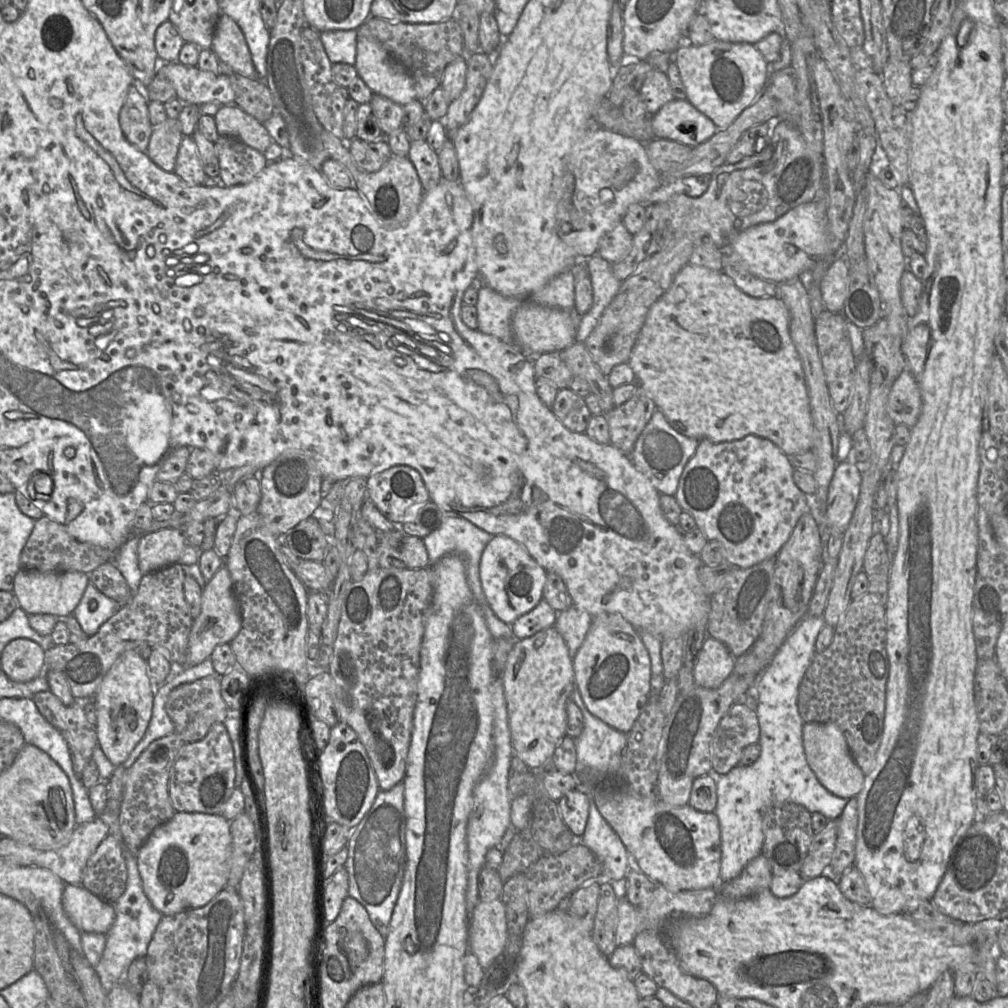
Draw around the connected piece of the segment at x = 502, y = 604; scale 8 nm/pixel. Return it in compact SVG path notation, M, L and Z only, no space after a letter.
M495 535L486 545L480 560L479 576L486 602L498 619L512 625L520 616L533 610L543 599L547 572L529 555L526 549L505 535Z

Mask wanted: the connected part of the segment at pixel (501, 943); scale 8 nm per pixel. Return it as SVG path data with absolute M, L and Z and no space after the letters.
M501 898L477 903L469 927L469 949L486 970L500 956L508 939L506 908Z

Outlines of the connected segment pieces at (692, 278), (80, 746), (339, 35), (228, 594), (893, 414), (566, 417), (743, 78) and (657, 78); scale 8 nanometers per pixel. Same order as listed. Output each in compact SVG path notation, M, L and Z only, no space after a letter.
M687 263L676 274L669 289L650 307L647 313L645 322L639 333L638 339L636 341L636 344L632 350L631 356L628 361L628 364L630 365L630 367L632 368L636 376L636 381L634 383L637 383L639 386L641 386L645 390L648 397L651 398L652 401L654 402L656 409L659 410L664 415L668 424L676 432L678 432L679 434L685 437L696 439L698 441L702 439L706 439L714 444L719 444L721 442L731 442L731 441L741 440L745 438L746 436L752 435L752 436L761 437L763 439L768 439L774 445L776 445L786 456L800 455L800 454L806 453L807 451L811 451L811 448L813 445L813 423L812 423L812 417L811 417L810 402L809 402L807 387L805 383L804 371L803 371L800 357L790 337L789 322L790 322L789 311L786 305L784 304L784 302L780 298L778 297L765 297L765 298L749 297L746 294L744 294L741 290L739 290L735 286L734 282L723 272L714 271L704 267L699 267L699 266L695 266L690 263Z
M48 690L36 693L32 700L41 715L62 734L74 773L82 781L85 766L98 745L96 726L88 722L84 712L89 698L75 698L71 705L65 705Z
M357 29L327 30L320 38L330 62L354 65L357 55Z
M224 564L203 588L201 611L193 620L185 662L181 665L185 668L193 667L210 658L217 645L229 644L236 637L241 624L240 608L232 590L229 570Z
M905 369L891 387L887 413L896 426L903 424L912 428L919 418L921 407L919 386L912 373Z
M569 387L558 390L551 410L570 431L586 433L592 414L584 399L571 391Z
M713 40L701 46L683 45L675 51L674 61L679 68L685 87L686 100L707 116L718 130L727 129L768 86L768 63L753 44Z
M654 69L645 79L639 92L649 114L655 114L666 103L675 99L664 70Z

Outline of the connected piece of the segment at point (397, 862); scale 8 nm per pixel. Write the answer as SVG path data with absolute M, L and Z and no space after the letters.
M404 783L388 791L380 790L371 809L350 832L348 858L344 868L348 874L348 894L367 911L379 933L386 938L406 870L406 815Z

